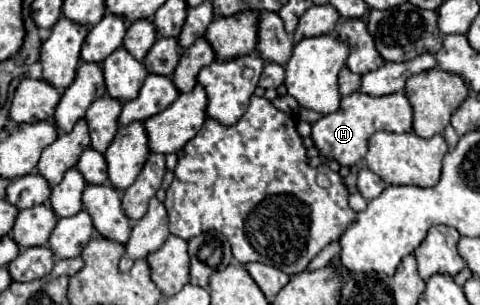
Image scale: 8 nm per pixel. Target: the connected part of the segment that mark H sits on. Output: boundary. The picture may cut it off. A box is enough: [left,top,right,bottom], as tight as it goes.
[312,93,412,167]

